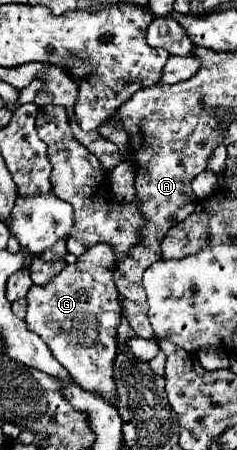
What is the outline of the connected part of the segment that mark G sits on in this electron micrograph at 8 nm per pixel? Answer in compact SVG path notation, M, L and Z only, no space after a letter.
M106 244L92 246L76 264L66 264L64 272L46 284L44 288L32 286L26 294L28 330L36 332L52 350L54 358L68 370L68 374L90 392L102 392L106 400L114 404L114 380L112 380L112 356L116 356L116 328L120 324L120 306L118 306L118 290L114 286L114 256Z

